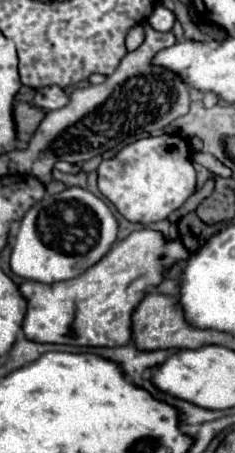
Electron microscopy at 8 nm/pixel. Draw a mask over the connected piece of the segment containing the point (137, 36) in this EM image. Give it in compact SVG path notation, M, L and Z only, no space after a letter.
M138 24L135 27L131 28L126 37L126 47L128 51L136 50L143 42L145 33L143 27Z

